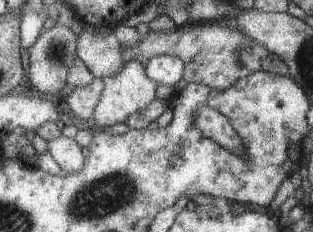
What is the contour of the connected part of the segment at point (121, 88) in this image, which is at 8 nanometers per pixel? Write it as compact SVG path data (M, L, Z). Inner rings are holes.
M131 59L123 65L119 73L113 77L103 77L101 80L104 82L104 90L92 114L101 129L123 123L127 117L144 109L151 101L157 100L158 82L146 76L142 60Z

